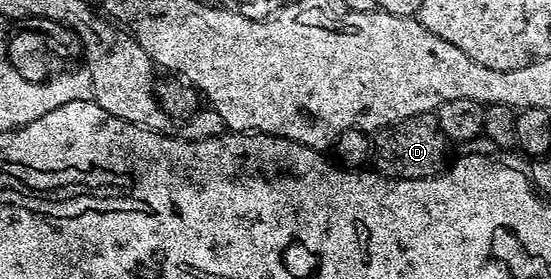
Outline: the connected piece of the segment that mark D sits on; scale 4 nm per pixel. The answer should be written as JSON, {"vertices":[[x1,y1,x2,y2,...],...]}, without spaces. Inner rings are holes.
{"vertices":[[419,113,375,130,371,143,371,164,375,172,384,177,434,177,437,173,445,172,450,161,448,137,442,127,438,127,435,115,427,113]]}

